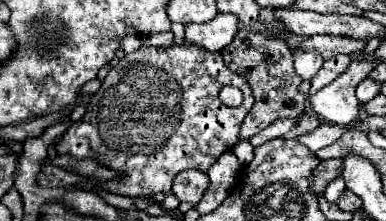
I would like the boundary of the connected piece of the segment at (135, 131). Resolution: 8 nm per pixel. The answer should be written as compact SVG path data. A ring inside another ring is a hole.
M141 45L137 51L119 59L119 65L109 71L99 91L91 95L87 105L87 121L93 125L93 131L87 137L77 137L75 125L71 125L59 141L57 153L65 151L69 155L77 155L77 159L97 159L99 163L105 163L105 167L113 167L115 171L121 171L121 175L127 175L121 179L121 183L117 183L117 187L105 187L111 193L127 195L133 199L141 195L155 195L159 191L171 193L173 179L179 171L207 171L223 151L231 151L237 145L239 127L251 105L253 95L247 79L229 71L221 53L213 53L197 45ZM225 85L233 85L243 91L243 103L239 107L225 107L219 101L219 91Z

